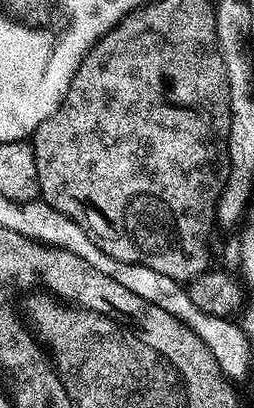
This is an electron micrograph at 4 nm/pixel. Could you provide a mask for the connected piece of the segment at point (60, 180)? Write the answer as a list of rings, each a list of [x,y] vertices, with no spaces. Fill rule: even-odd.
[[[74,87],[72,95],[66,95],[63,101],[38,125],[38,129],[30,137],[34,149],[34,161],[38,165],[38,185],[40,199],[48,203],[58,213],[70,217],[82,230],[96,242],[110,257],[123,263],[141,263],[146,269],[154,269],[154,273],[166,273],[174,281],[188,285],[192,280],[204,275],[213,266],[212,263],[212,226],[217,226],[216,207],[219,205],[220,194],[229,179],[228,138],[231,131],[230,89],[212,89],[212,95],[144,95],[132,97],[136,101],[128,101],[122,93],[138,93],[136,89],[124,87]]]

